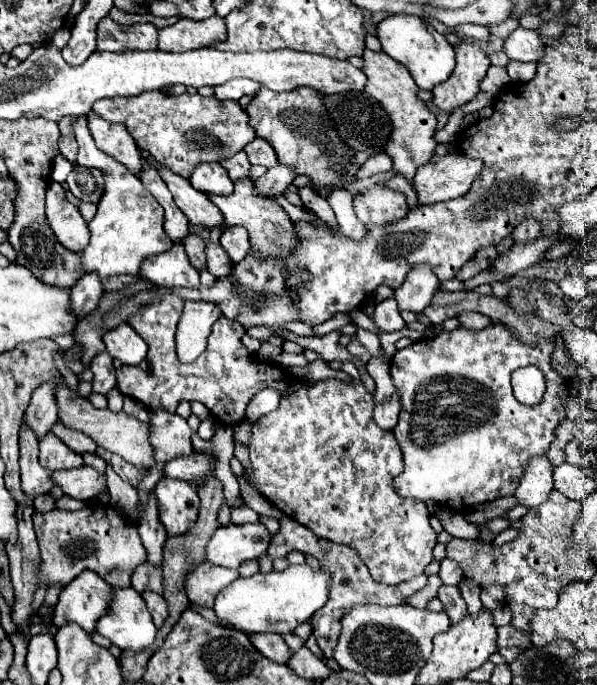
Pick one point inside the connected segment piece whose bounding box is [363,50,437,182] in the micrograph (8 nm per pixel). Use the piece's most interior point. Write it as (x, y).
(411, 144)

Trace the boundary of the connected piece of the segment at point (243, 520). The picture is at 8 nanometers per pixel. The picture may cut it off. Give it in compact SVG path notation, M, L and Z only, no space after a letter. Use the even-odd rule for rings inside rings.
M239 506L231 512L231 520L233 524L247 524L247 522L259 522L259 514L255 510L251 510L249 506Z

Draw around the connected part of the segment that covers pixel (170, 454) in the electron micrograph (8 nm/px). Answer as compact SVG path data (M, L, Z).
M165 410L149 412L149 440L155 440L153 452L157 466L163 468L173 458L192 454L191 434L193 430L179 414L169 414Z

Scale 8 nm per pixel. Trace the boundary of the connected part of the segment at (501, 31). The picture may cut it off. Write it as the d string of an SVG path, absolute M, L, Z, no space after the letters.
M508 18L501 24L492 25L488 29L491 34L506 39L518 27L518 18Z

